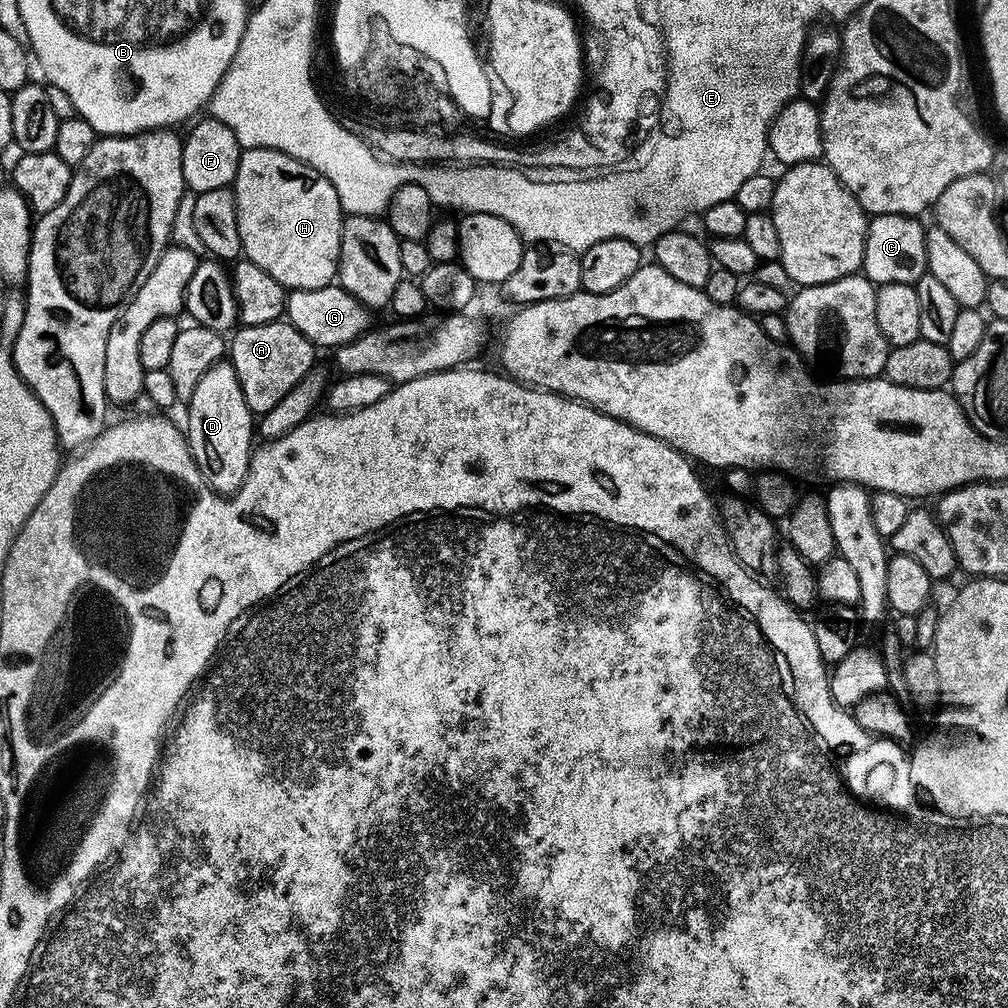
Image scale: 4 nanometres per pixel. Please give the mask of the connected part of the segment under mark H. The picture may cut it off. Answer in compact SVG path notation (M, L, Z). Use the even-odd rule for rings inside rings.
M246 148L240 154L234 191L243 255L254 266L262 266L285 290L318 290L337 279L346 213L338 190L318 170L273 148Z

